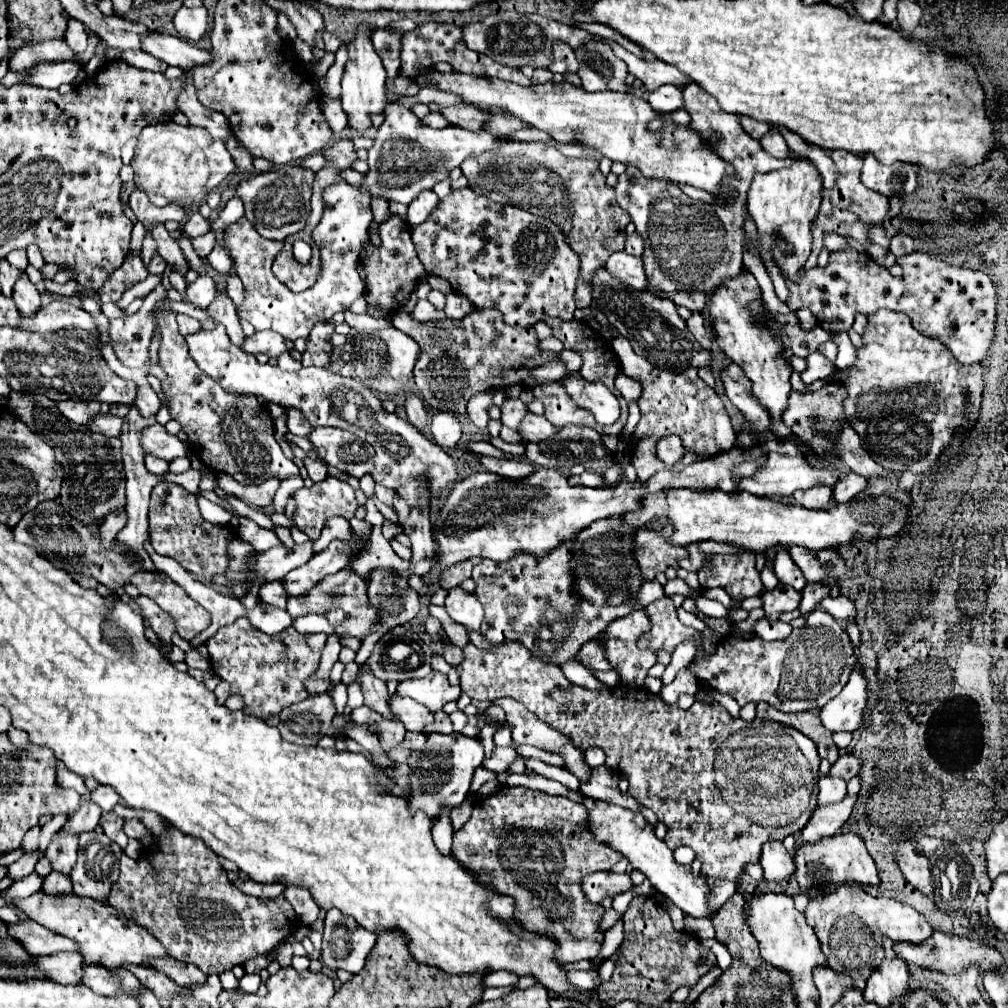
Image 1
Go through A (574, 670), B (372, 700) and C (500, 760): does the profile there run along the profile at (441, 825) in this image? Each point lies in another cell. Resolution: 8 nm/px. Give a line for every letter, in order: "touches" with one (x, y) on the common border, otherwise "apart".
A: apart
B: apart
C: apart

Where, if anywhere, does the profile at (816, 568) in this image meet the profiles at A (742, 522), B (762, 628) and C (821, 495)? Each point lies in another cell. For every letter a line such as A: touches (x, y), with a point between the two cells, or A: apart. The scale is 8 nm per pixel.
A: touches (812, 549)
B: apart
C: apart

